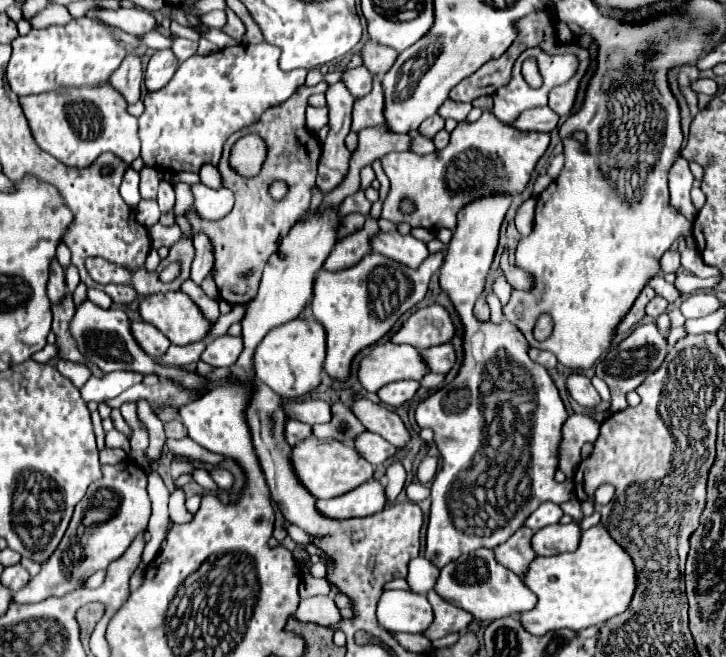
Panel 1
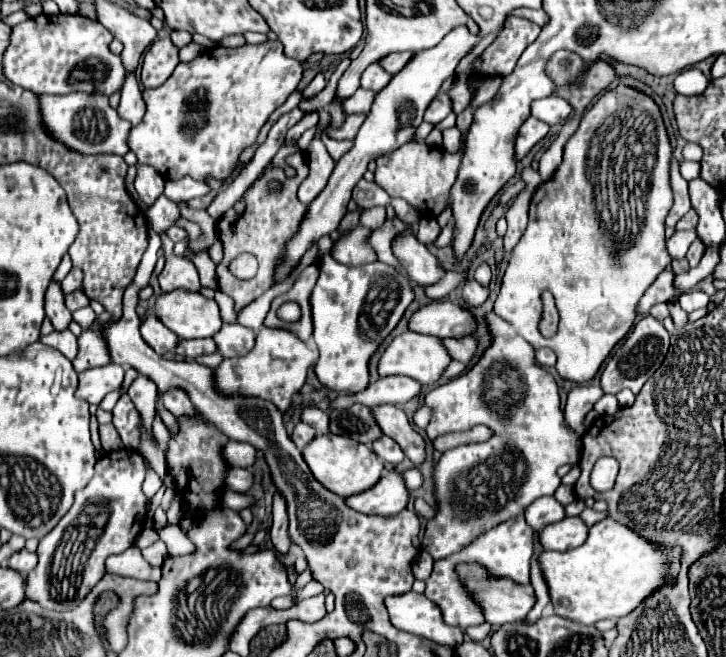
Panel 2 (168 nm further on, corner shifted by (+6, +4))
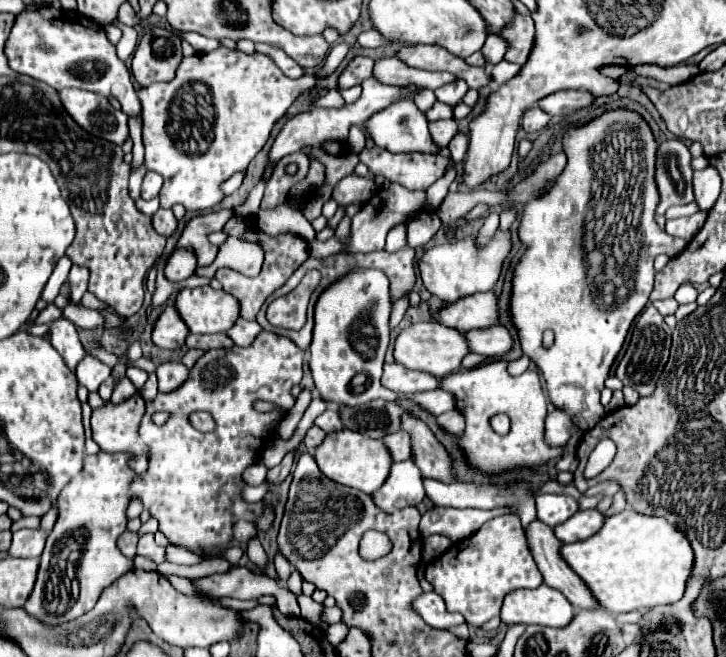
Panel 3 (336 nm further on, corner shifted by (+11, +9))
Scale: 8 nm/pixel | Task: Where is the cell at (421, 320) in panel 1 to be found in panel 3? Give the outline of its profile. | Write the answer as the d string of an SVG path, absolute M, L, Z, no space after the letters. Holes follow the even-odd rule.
M493 291L475 293L459 299L437 313L437 321L467 333L479 327L491 327L499 321L499 297Z

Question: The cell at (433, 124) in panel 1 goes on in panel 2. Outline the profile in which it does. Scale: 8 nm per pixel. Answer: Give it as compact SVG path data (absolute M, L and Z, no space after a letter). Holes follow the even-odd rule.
M440 92L434 102L428 106L426 114L424 114L424 122L430 122L430 124L440 124L448 114L452 112L452 106L450 106L450 98Z

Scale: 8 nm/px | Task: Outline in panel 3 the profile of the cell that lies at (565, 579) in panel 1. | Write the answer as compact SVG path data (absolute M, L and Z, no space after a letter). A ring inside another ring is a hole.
M633 509L611 515L599 533L585 541L563 545L561 553L571 569L589 585L597 601L611 613L653 609L679 601L695 561L685 533L665 521L665 517L643 515Z

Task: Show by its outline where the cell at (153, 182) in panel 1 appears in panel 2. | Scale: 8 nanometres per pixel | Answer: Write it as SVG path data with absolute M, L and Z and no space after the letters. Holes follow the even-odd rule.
M138 164L138 174L136 174L136 180L134 180L134 188L140 196L140 200L148 206L154 204L154 200L162 194L164 190L164 178L150 166L146 164Z

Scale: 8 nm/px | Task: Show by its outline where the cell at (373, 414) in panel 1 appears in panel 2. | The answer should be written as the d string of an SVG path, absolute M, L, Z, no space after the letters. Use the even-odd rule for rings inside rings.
M392 404L372 406L370 412L374 414L374 420L378 422L380 430L398 442L398 446L414 462L414 466L422 464L422 460L424 460L424 438L410 426L406 414Z

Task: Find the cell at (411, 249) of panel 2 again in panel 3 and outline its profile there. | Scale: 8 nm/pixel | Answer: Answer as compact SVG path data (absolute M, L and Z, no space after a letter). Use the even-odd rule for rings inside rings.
M497 229L495 235L483 247L477 247L477 235L467 235L463 239L457 239L455 243L431 247L419 259L423 285L431 295L439 297L443 303L455 303L461 297L467 297L479 291L491 291L501 275L503 261L509 255L511 247L513 247L513 241L511 241L509 229L507 231Z

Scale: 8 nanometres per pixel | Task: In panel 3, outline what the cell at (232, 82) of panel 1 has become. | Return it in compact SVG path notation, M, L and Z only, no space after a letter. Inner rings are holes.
M219 47L219 49L211 51L211 53L195 53L193 57L185 57L185 59L181 61L179 69L177 69L177 77L175 77L171 83L153 83L153 85L149 85L149 87L139 89L137 95L139 95L141 105L143 105L145 165L147 165L149 171L155 171L155 173L159 173L159 175L165 179L163 189L161 189L161 195L159 195L161 207L163 207L163 209L171 209L173 205L179 203L179 205L183 205L187 211L197 213L197 211L205 211L205 209L211 209L211 207L219 205L219 203L223 201L223 197L225 197L223 191L221 191L221 185L223 185L233 173L237 173L237 171L241 171L241 169L247 169L247 165L251 163L251 159L253 159L253 157L263 149L263 145L267 143L273 125L285 115L285 111L291 107L291 103L293 103L303 91L309 91L309 89L313 89L315 85L317 85L317 79L315 79L315 77L309 77L309 75L303 75L301 79L289 79L289 77L285 77L285 75L281 73L281 69L273 63L273 59L267 57L267 55L263 55L263 53L247 55L247 53L241 53L241 51L231 51L231 49L227 49L227 47ZM197 81L207 87L209 97L211 97L211 109L205 111L205 113L203 113L203 111L193 111L193 109L189 109L189 87L191 87L193 83L197 83Z

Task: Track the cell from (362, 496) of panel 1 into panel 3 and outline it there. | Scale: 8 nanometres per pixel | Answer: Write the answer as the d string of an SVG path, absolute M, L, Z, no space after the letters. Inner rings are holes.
M413 461L393 463L389 479L373 495L375 503L387 513L401 509L401 507L417 505L423 501L423 497L425 497L423 475Z

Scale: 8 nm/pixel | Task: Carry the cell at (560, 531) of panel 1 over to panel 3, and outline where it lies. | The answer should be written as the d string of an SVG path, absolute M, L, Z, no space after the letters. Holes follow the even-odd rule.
M589 509L589 511L579 511L575 513L569 521L557 525L553 531L555 535L565 541L565 543L575 543L575 541L583 541L589 539L593 533L597 533L597 529L601 529L601 525L605 523L605 513L597 511L597 509Z

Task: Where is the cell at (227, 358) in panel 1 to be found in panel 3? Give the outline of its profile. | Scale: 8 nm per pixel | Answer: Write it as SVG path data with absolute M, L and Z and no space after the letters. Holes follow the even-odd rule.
M239 319L233 329L227 331L227 335L235 341L235 345L239 347L249 347L255 337L261 333L261 325L257 321L245 321L245 319Z

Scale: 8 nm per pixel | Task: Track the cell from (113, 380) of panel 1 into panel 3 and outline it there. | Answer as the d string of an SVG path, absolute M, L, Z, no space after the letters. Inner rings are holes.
M87 355L79 365L77 365L77 379L81 385L85 385L89 391L97 391L99 385L111 375L111 367L101 363L99 359Z

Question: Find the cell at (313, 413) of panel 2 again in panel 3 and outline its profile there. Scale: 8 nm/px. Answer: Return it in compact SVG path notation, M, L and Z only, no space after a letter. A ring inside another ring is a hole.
M327 407L325 413L317 417L315 425L319 425L325 433L333 433L333 431L345 429L345 427L341 425L341 417L339 417L339 409L337 409L337 407Z

